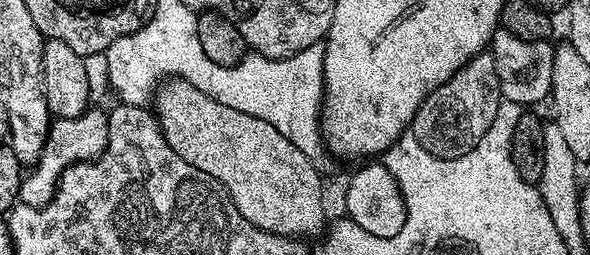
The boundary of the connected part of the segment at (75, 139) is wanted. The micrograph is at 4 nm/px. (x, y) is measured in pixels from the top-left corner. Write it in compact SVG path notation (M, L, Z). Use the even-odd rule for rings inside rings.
M89 107L77 117L62 117L53 120L44 149L40 152L40 158L27 170L26 176L20 182L20 201L26 205L45 205L56 193L56 186L65 169L76 165L79 161L94 161L98 157L103 157L106 146L108 146L108 113L105 110Z

